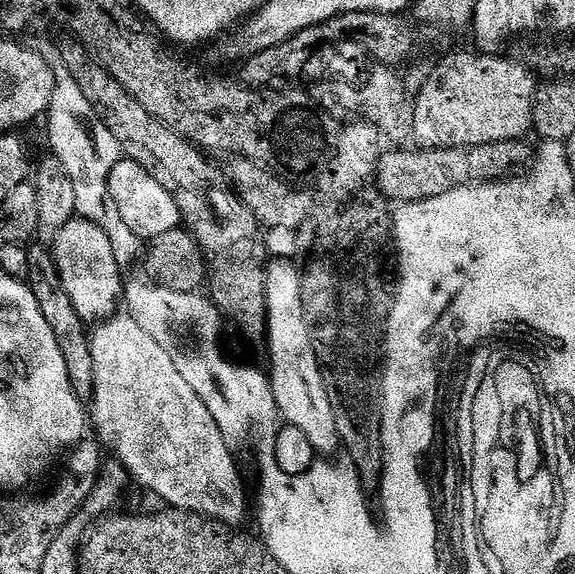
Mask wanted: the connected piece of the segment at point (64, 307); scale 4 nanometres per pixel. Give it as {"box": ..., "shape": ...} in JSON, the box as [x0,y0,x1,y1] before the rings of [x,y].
{"box":[27,248,93,399],"shape":[[[48,248],[29,249],[27,284],[29,290],[35,295],[35,303],[39,303],[39,309],[43,313],[43,318],[47,319],[47,324],[51,327],[56,342],[59,343],[59,351],[63,351],[63,363],[67,363],[67,375],[71,379],[74,391],[82,399],[90,398],[92,396],[93,364],[90,361],[91,349],[87,325],[75,311],[71,303],[71,295],[63,291],[61,276],[56,263],[53,262],[53,254]]]}

